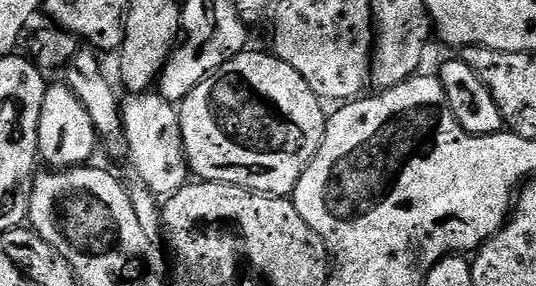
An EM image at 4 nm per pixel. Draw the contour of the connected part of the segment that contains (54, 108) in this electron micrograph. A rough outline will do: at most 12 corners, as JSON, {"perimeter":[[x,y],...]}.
{"perimeter":[[65,81],[47,85],[38,157],[51,171],[91,161],[92,116]]}

